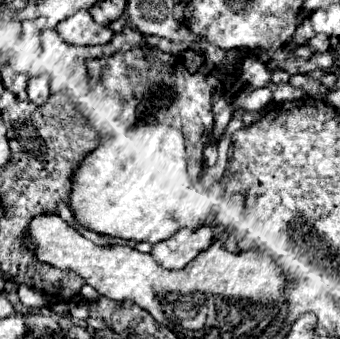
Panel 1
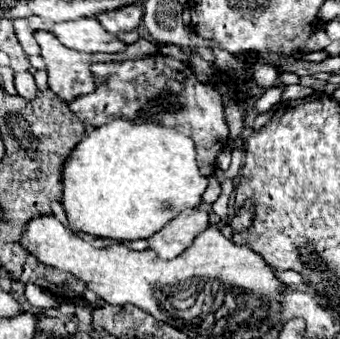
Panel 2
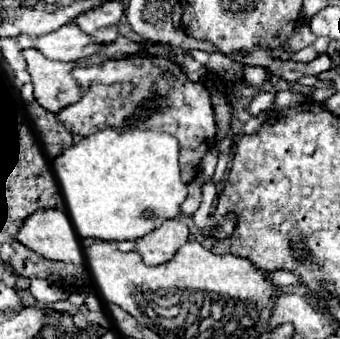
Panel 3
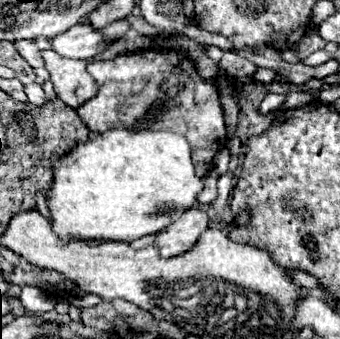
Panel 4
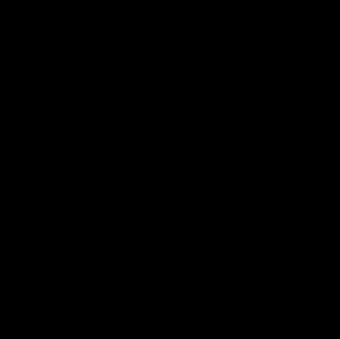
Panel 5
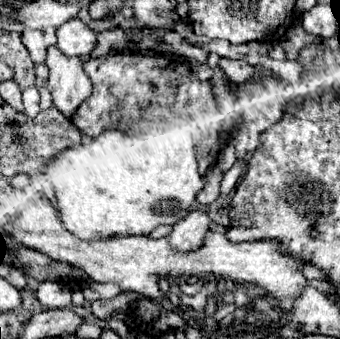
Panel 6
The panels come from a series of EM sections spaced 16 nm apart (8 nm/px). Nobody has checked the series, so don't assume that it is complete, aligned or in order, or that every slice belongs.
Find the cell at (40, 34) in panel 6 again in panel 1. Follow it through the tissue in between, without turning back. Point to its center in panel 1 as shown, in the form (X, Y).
(31, 29)

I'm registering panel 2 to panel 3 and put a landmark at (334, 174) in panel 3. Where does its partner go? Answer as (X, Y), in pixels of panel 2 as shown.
(338, 172)

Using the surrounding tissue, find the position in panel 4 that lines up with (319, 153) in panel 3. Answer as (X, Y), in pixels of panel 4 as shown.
(324, 151)

